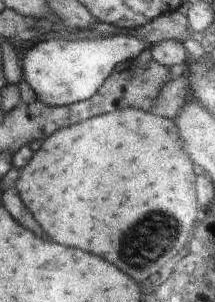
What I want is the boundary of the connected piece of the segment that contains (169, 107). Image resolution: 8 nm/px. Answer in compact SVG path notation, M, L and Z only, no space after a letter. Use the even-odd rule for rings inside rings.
M186 75L168 81L163 85L160 95L150 111L156 115L171 119L176 116L183 104L187 101L187 97L192 97L190 89L188 89L188 81Z

